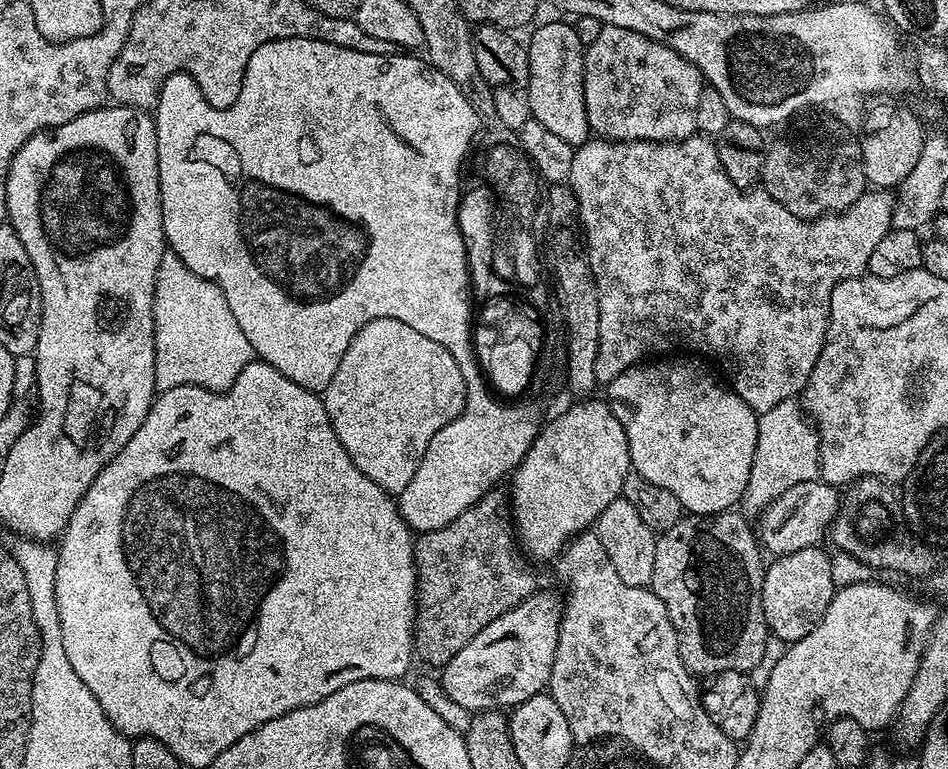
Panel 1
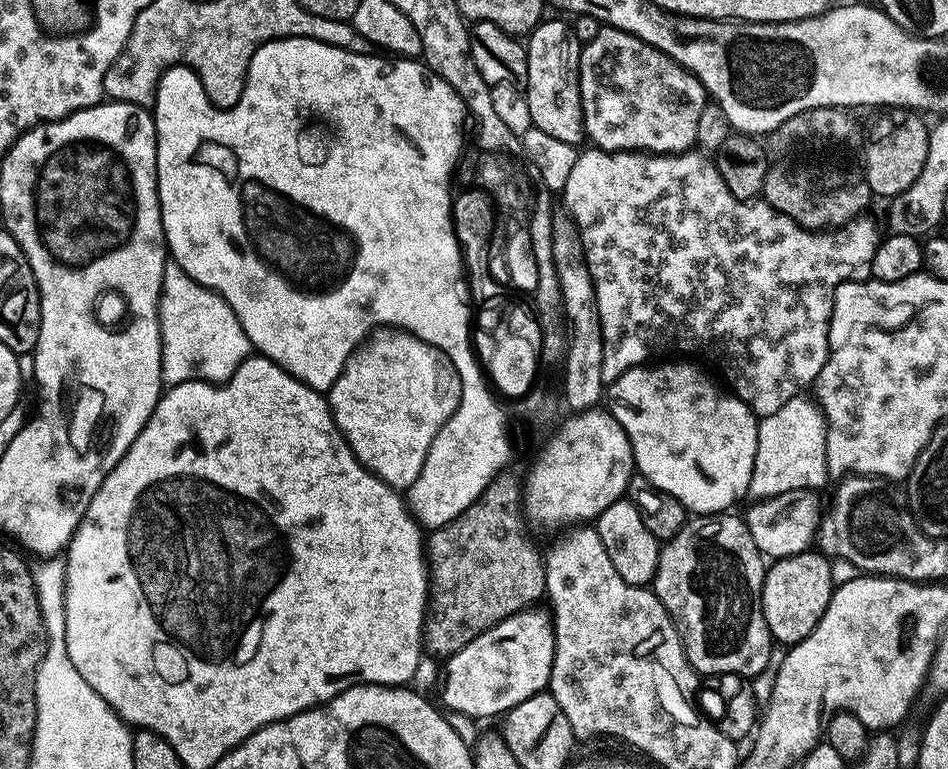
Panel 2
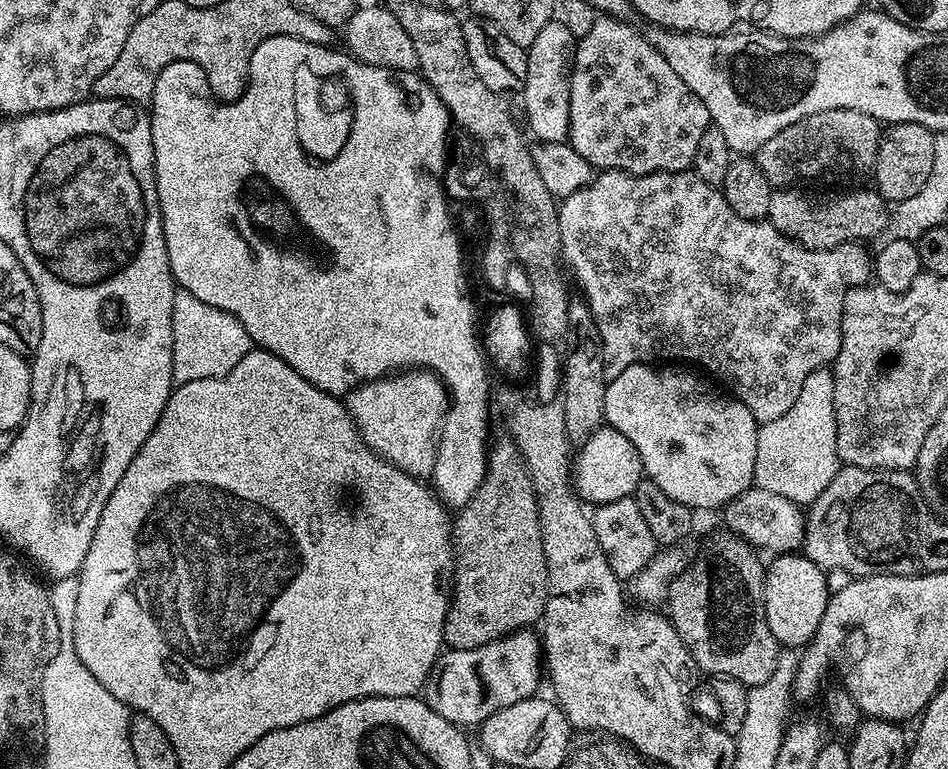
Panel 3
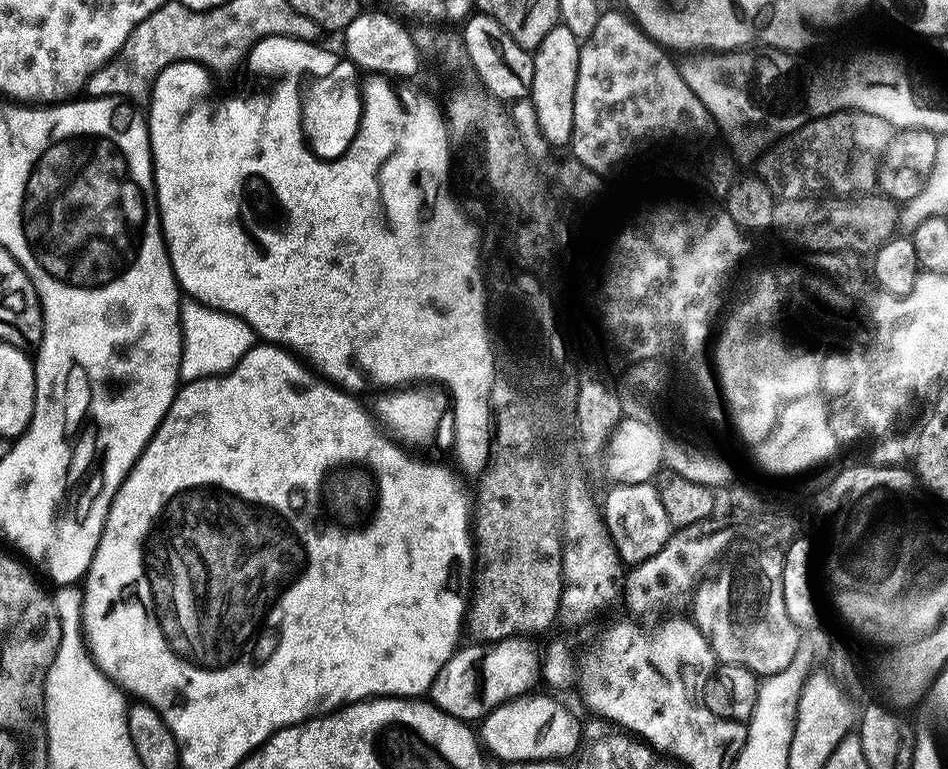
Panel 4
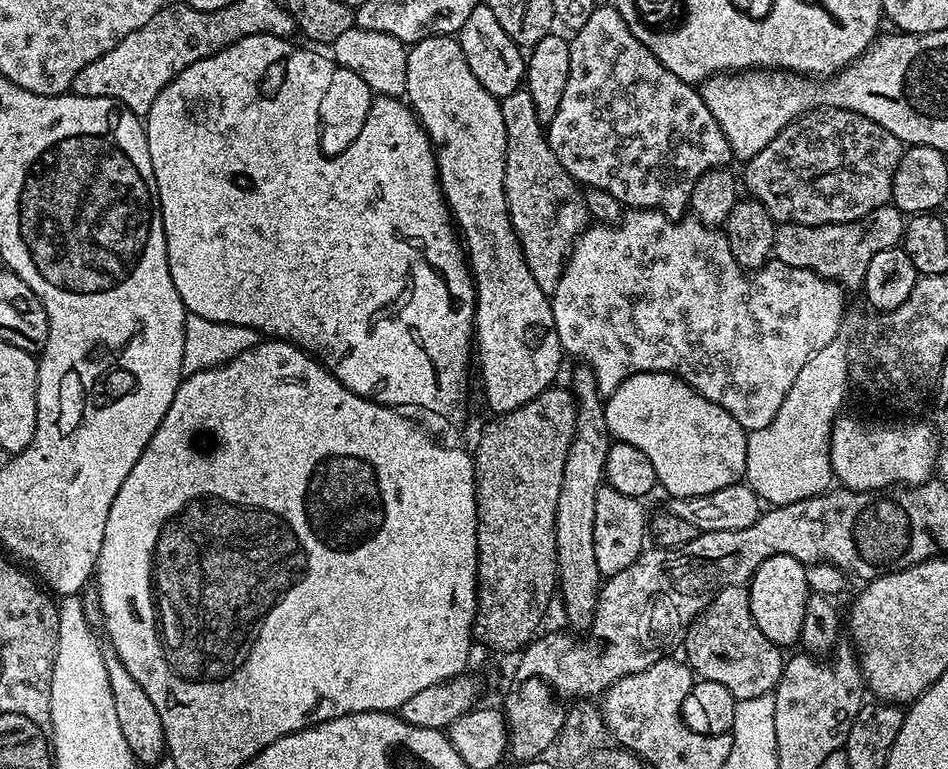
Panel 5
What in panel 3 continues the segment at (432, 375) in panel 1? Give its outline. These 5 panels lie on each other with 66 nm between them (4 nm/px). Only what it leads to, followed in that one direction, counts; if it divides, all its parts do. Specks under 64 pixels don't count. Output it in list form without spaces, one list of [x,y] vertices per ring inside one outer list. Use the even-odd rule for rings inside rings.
[[[400,370],[395,374],[381,375],[351,389],[346,396],[346,407],[356,421],[360,437],[373,452],[417,478],[431,473],[436,462],[438,433],[450,407],[450,393],[437,373]]]

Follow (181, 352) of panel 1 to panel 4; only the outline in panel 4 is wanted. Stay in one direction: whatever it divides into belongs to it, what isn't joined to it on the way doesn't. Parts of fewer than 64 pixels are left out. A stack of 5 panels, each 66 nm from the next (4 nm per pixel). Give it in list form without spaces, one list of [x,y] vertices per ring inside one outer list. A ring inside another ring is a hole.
[[[191,298],[185,299],[180,305],[180,329],[184,335],[180,378],[184,382],[224,375],[253,348],[258,340],[256,331],[245,320],[228,316],[214,308],[205,308]]]

